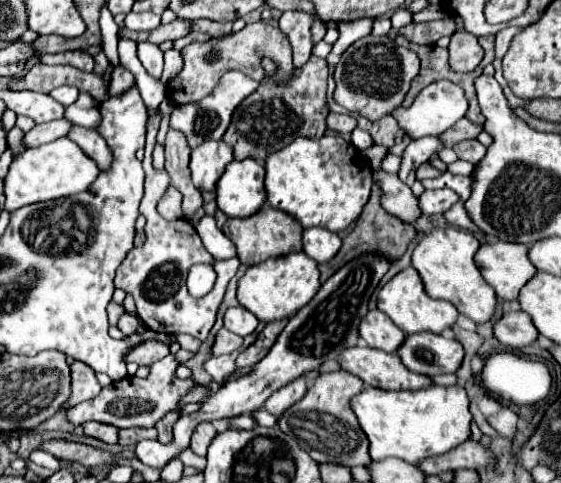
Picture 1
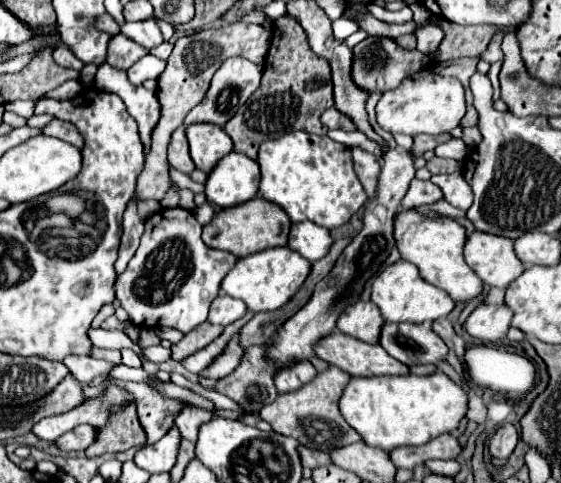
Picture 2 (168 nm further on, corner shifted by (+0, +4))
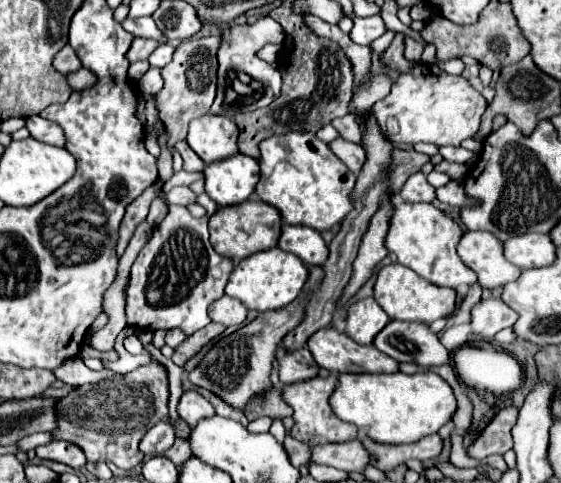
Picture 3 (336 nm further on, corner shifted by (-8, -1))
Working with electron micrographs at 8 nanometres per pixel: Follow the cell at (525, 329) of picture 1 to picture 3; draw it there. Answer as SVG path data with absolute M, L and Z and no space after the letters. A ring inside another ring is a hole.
M482 300L472 310L472 332L482 340L492 342L500 330L514 326L516 320L518 314L512 308L508 308L502 300Z

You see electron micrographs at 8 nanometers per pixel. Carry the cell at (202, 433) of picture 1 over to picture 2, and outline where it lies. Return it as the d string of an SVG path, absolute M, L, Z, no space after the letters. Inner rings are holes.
M184 405L174 421L174 425L178 427L180 435L190 439L192 443L196 443L198 439L198 427L206 421L212 419L212 413L208 409L200 409L200 407L194 407L194 405Z

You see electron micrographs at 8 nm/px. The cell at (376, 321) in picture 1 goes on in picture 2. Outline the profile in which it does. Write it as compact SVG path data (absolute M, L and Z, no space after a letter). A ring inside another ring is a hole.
M356 301L338 317L338 329L364 343L378 343L384 319L372 301Z

